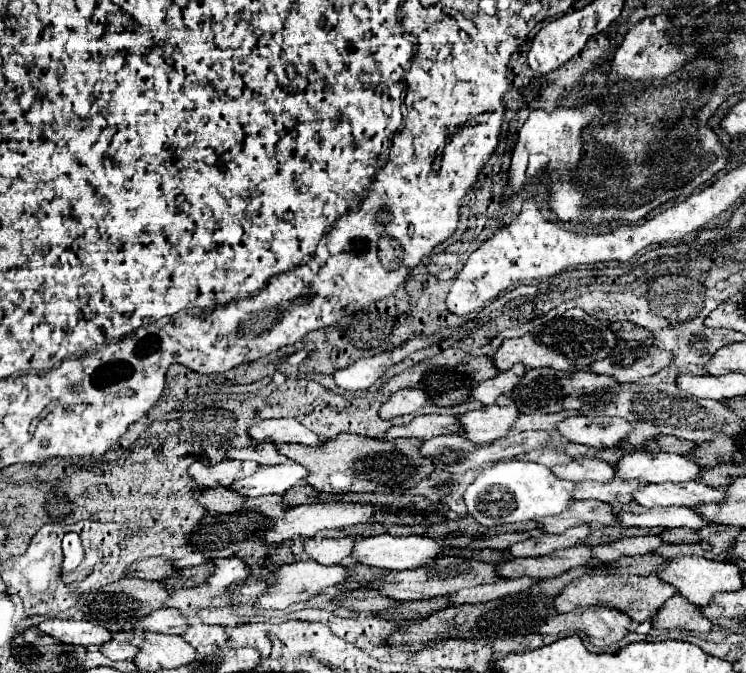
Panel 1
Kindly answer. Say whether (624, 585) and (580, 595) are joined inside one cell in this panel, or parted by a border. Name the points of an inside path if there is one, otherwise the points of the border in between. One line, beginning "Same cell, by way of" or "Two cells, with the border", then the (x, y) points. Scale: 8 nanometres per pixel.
Same cell, by way of (602, 596)

